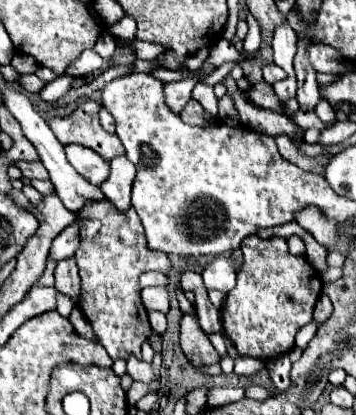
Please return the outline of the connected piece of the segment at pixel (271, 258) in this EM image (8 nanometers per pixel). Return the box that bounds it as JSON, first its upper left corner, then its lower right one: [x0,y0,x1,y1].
[220,237,322,359]

